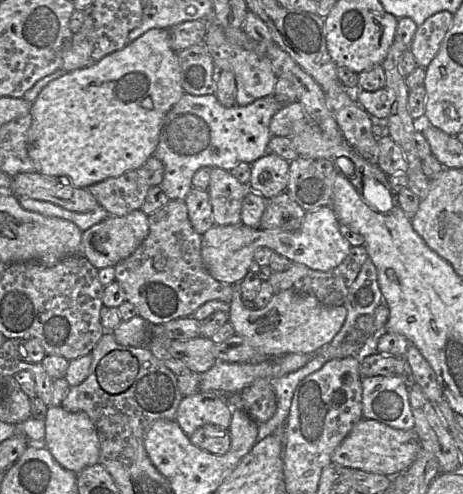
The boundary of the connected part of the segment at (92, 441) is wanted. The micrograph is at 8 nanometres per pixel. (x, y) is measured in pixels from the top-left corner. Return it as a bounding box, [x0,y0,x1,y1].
[45,406,100,474]

